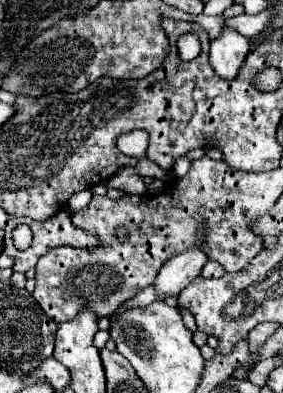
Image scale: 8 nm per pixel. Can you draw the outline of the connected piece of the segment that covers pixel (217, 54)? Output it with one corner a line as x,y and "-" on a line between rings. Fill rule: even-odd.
224,26
222,34
210,42
210,64
218,76
232,80
240,66
244,64
246,54
250,52
250,40
232,28

